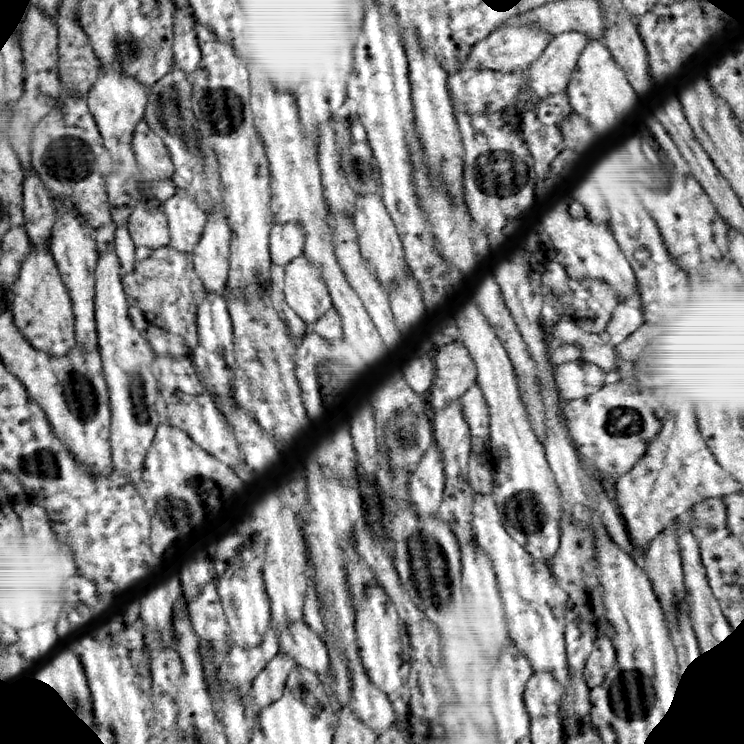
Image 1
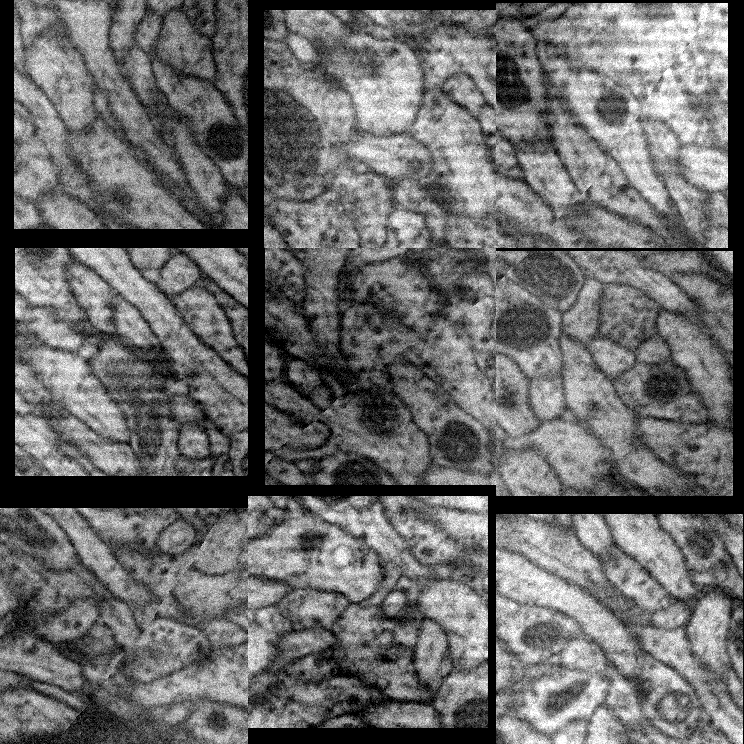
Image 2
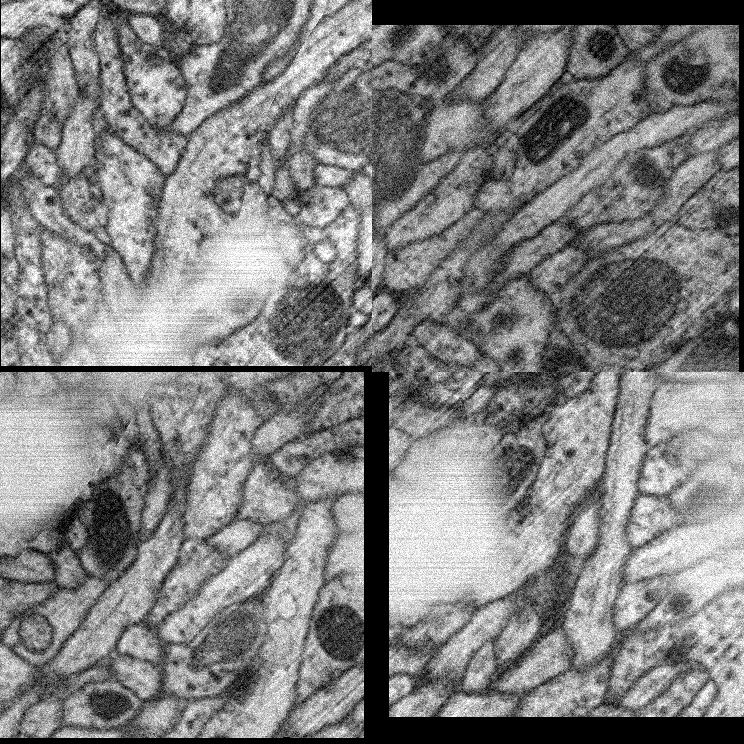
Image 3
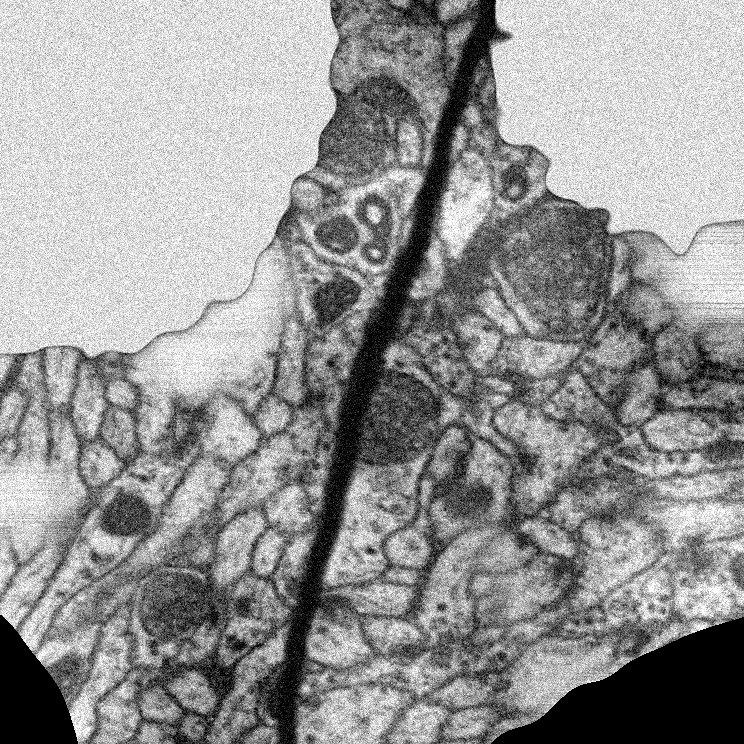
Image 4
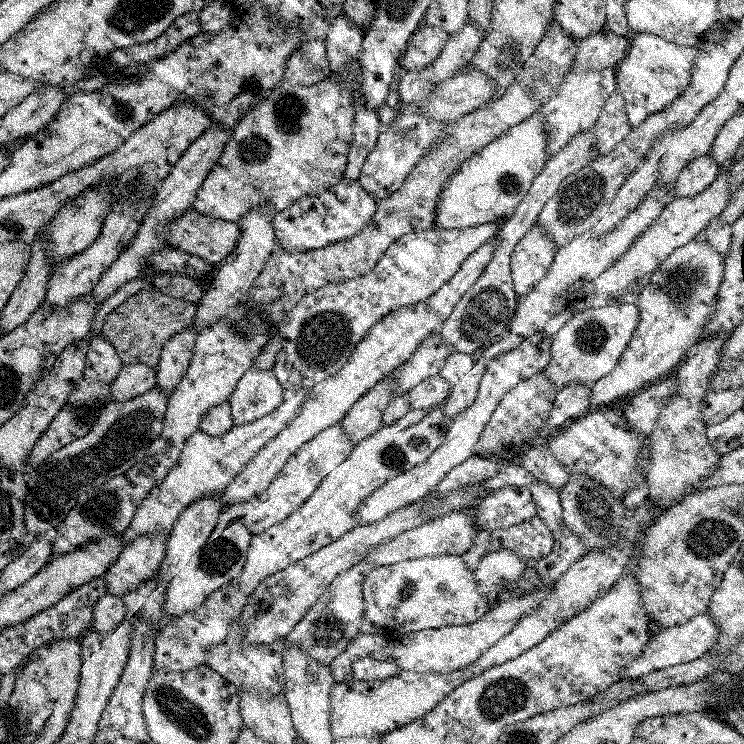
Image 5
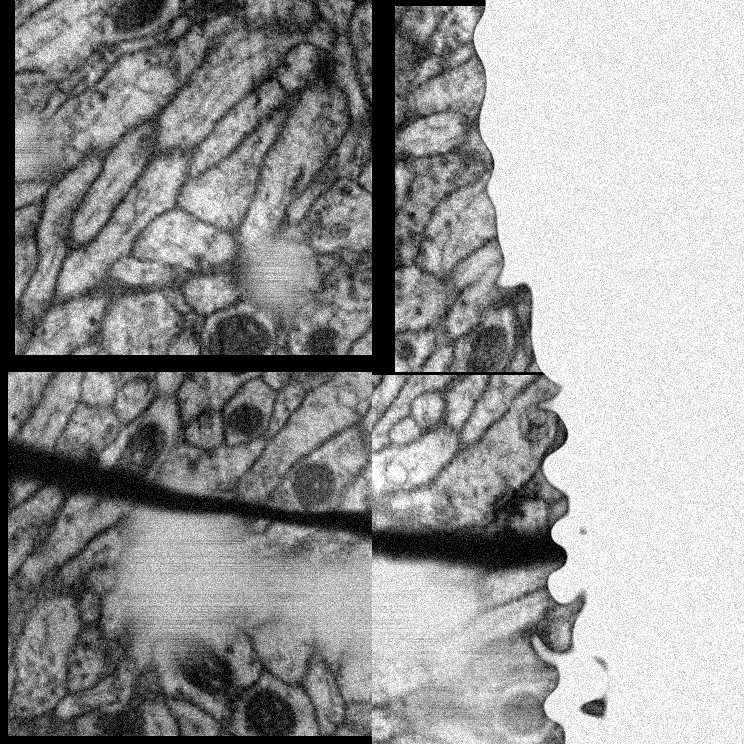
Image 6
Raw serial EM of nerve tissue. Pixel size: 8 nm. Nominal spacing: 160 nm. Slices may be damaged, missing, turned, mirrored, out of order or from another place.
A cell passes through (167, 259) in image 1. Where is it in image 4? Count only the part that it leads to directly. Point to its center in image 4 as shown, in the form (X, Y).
(117, 434)

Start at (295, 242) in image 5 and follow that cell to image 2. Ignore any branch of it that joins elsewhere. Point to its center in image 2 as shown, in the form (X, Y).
(409, 240)

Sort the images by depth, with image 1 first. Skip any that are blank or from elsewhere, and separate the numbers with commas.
1, 5, 6, 2, 3, 4

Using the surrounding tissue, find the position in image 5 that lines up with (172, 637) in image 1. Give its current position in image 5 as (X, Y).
(378, 24)

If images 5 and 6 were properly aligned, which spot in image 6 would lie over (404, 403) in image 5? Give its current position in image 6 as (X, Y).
(379, 443)

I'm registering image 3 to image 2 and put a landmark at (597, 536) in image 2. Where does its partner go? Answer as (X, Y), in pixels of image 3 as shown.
(206, 557)

